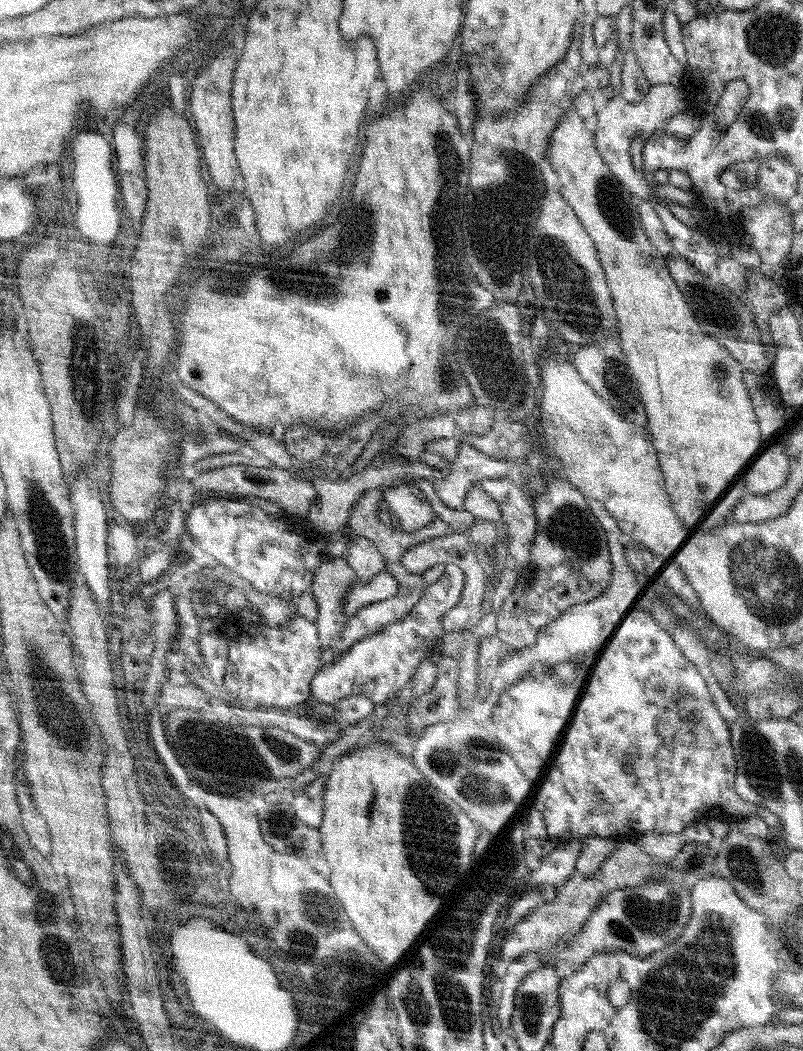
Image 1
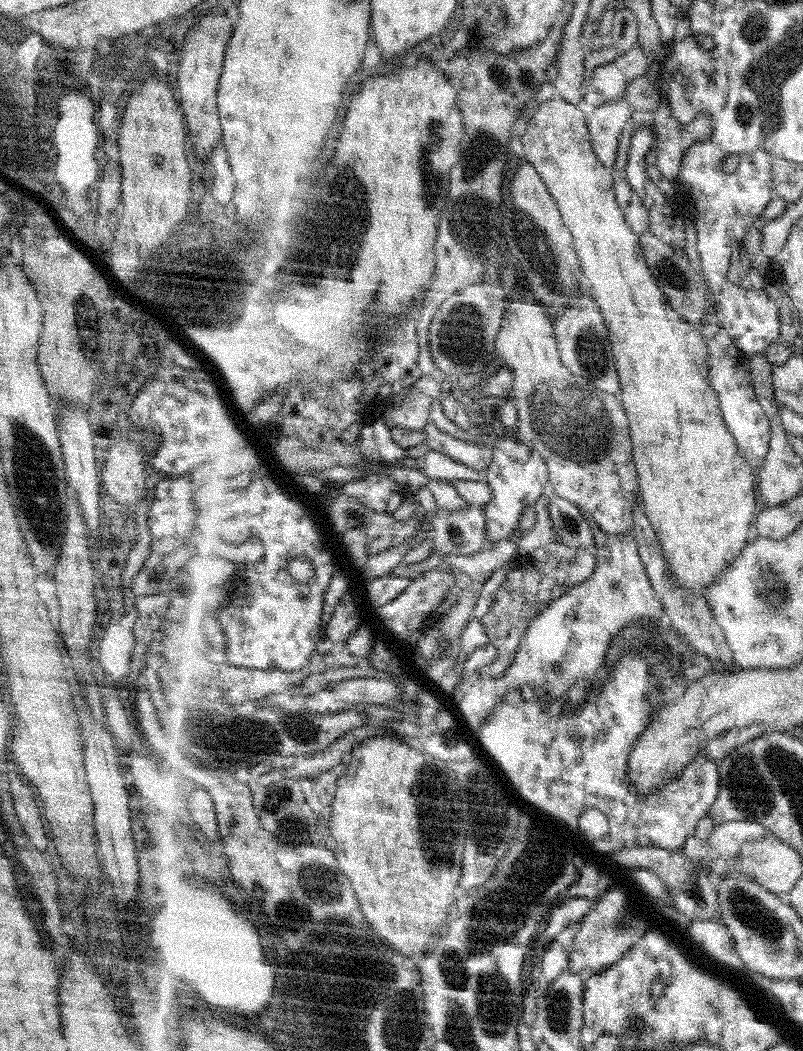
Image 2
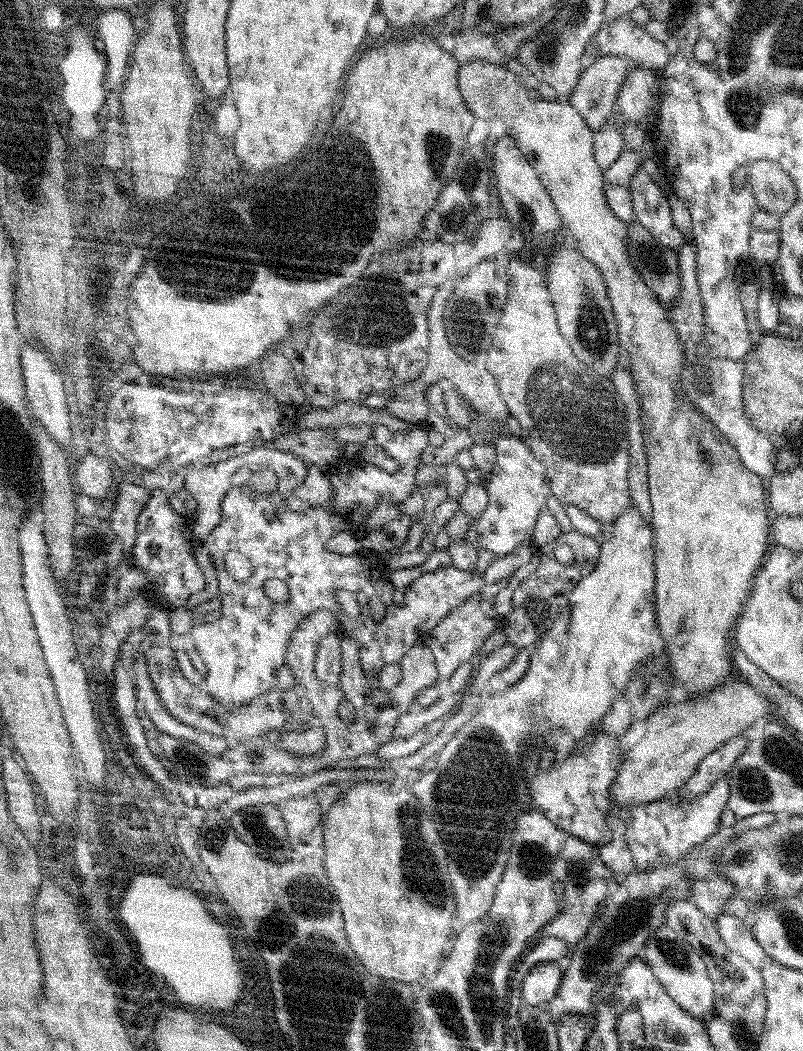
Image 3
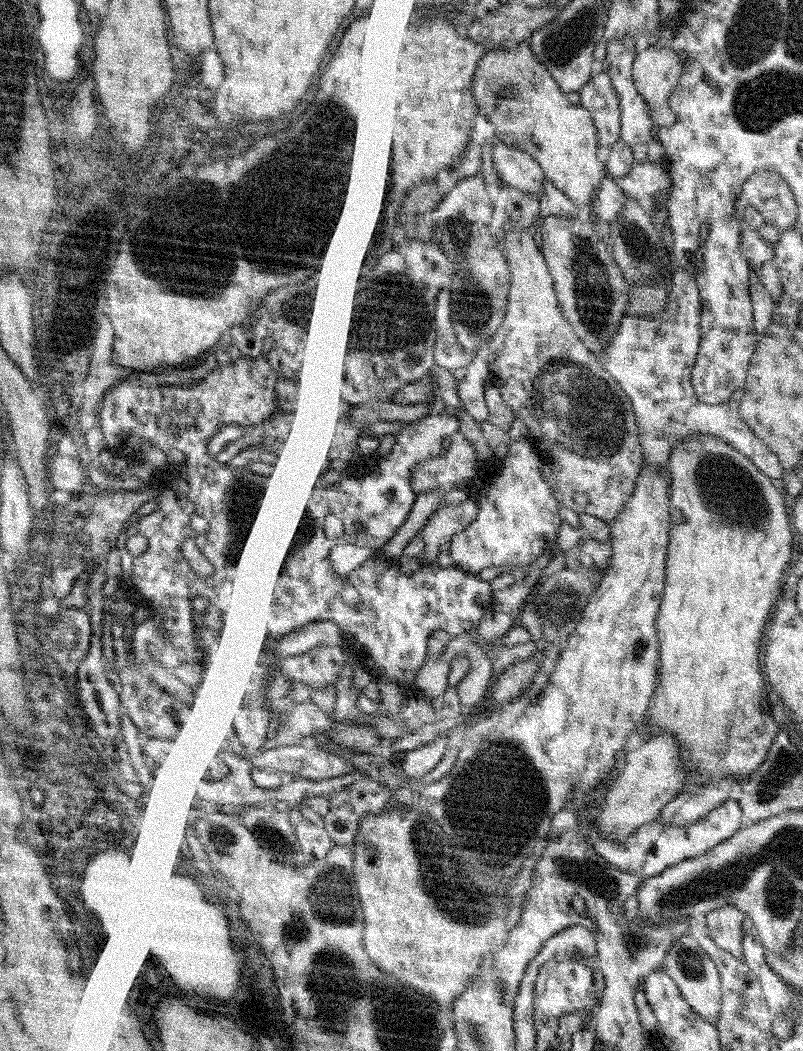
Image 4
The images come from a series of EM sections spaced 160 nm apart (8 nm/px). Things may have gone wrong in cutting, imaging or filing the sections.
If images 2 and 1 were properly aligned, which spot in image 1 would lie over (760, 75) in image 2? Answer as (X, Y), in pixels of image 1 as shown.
(771, 88)

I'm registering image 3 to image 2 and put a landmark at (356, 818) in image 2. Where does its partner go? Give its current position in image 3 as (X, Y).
(340, 838)

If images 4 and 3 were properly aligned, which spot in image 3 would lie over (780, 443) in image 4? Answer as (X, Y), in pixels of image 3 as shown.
(765, 439)

